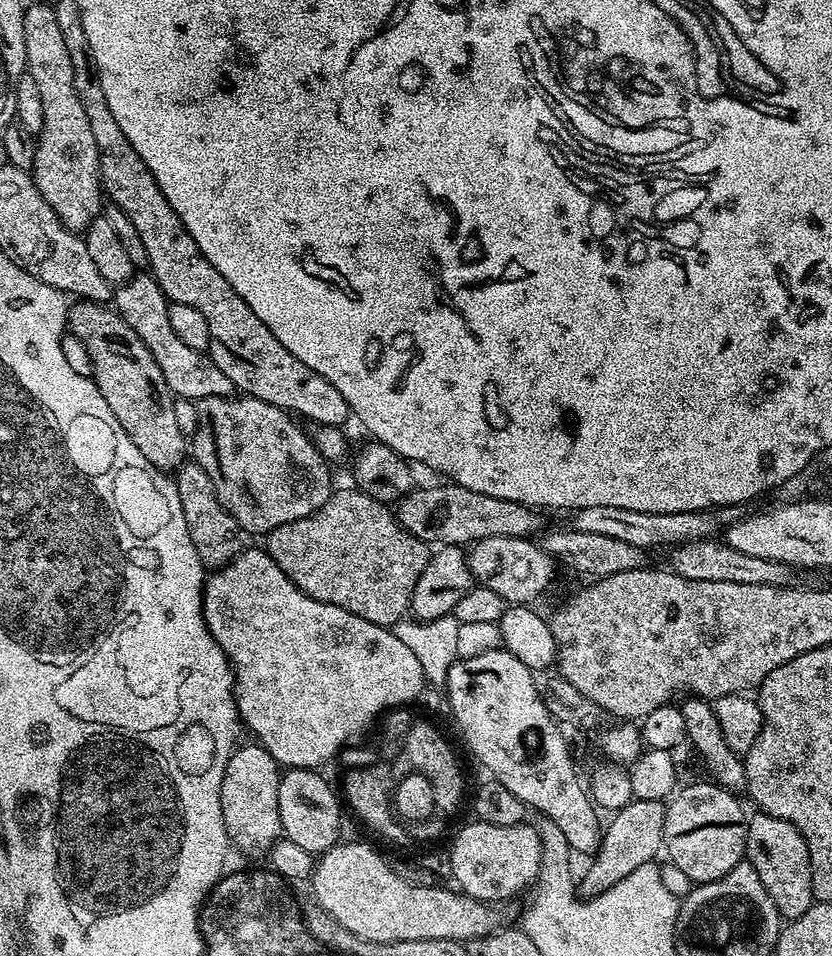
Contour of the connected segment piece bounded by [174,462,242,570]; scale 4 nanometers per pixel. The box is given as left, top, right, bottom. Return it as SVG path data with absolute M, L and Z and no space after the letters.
M185 462L175 469L174 479L178 498L182 498L182 514L186 514L186 530L190 530L190 542L194 542L198 558L203 562L205 569L223 568L242 551L242 543L240 544L242 529L222 506L222 502L218 502L214 482L210 482L210 474L206 474L202 466L198 466L195 462Z

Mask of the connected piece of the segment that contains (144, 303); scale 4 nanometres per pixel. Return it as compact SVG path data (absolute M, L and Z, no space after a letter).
M135 274L119 285L114 292L114 310L146 342L146 350L154 354L154 362L158 362L158 370L162 370L162 378L166 378L166 386L172 391L173 397L182 400L198 401L202 398L218 398L232 396L234 389L230 378L214 366L207 352L193 350L181 342L178 334L170 326L170 301L168 296L158 286L158 282L151 274Z

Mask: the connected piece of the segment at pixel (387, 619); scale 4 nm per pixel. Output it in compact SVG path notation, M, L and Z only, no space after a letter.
M355 486L344 488L341 492L340 489L333 491L332 497L318 510L314 510L314 514L310 514L306 518L298 518L294 522L286 522L286 526L278 526L272 532L267 533L267 540L266 551L268 557L276 563L278 570L282 570L282 574L286 574L286 578L290 578L290 582L294 582L294 586L298 590L302 590L310 598L314 598L318 602L326 602L330 606L342 606L342 610L350 610L350 614L358 614L358 618L366 618L366 622L374 622L385 626L396 625L405 619L406 613L412 607L414 586L418 586L418 578L422 578L422 570L426 570L426 562L430 555L429 545L408 532L400 524L397 513L389 505L370 498L368 494L361 492Z

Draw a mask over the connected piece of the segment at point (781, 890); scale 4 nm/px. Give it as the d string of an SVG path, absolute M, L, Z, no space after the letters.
M759 810L753 813L748 816L748 833L744 847L747 863L752 864L754 870L758 870L758 878L762 878L766 894L774 898L774 906L778 906L781 917L785 921L798 918L806 914L806 910L810 910L814 903L808 844L790 821L774 818Z

